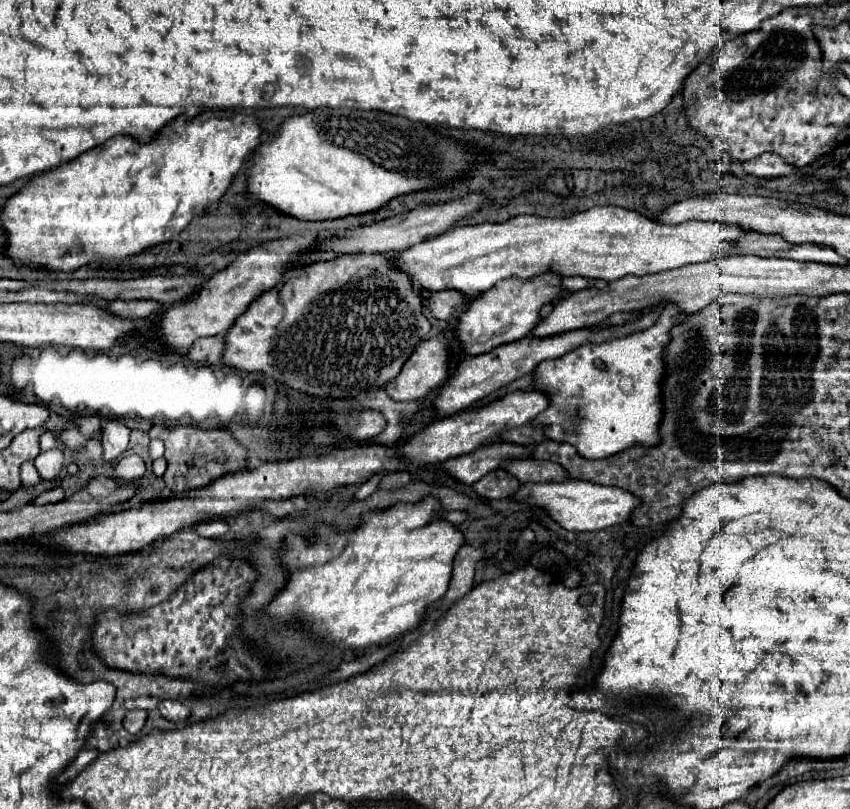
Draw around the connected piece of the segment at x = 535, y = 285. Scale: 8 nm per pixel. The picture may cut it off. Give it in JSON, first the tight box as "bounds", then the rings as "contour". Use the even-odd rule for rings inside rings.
{"bounds":[454,271,562,355],"contour":[[[548,271],[544,275],[536,275],[528,281],[520,281],[520,279],[498,281],[492,289],[478,295],[472,301],[472,305],[468,305],[468,309],[458,317],[458,323],[454,327],[454,335],[462,343],[462,351],[466,355],[480,355],[480,353],[486,353],[504,343],[512,343],[512,341],[526,337],[540,319],[540,315],[538,315],[540,307],[544,303],[558,301],[558,297],[562,293],[560,281],[562,281],[562,277],[558,273]]]}

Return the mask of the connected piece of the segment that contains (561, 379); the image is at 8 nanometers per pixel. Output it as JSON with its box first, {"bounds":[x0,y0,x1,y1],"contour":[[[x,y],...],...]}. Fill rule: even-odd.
{"bounds":[528,303,684,459],"contour":[[[669,303],[663,309],[656,323],[644,331],[630,335],[614,337],[602,343],[586,343],[566,353],[560,359],[544,361],[534,373],[534,381],[528,391],[544,391],[550,397],[550,405],[540,413],[532,423],[544,427],[544,435],[558,443],[570,443],[578,449],[584,459],[604,459],[636,445],[654,447],[660,443],[660,417],[662,417],[662,379],[664,379],[664,349],[668,345],[670,329],[680,323],[684,313],[678,305]],[[596,361],[602,361],[604,367],[596,367]]]}

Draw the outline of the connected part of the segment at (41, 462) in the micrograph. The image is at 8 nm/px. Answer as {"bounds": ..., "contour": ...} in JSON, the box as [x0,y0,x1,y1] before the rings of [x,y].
{"bounds":[34,449,64,481],"contour":[[[50,449],[46,453],[40,453],[34,459],[34,465],[36,465],[36,469],[38,469],[38,473],[44,481],[54,481],[60,475],[62,461],[64,461],[62,451],[60,449]]]}

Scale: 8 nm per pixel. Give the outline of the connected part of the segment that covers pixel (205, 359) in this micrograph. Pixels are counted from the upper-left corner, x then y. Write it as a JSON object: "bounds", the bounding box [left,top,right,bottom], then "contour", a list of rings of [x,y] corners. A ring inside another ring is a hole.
{"bounds":[188,335,224,365],"contour":[[[214,335],[214,337],[202,337],[196,339],[188,351],[188,359],[192,363],[204,363],[204,365],[220,365],[222,361],[222,349],[224,349],[224,335]]]}

